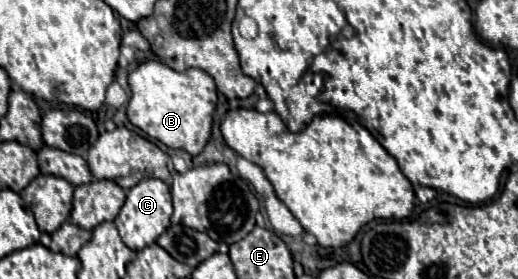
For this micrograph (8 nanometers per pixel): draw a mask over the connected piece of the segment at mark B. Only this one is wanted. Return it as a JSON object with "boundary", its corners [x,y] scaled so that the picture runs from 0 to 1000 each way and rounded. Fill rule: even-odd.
{"boundary":[[[278,222],[251,272],[247,308],[255,323],[247,366],[247,430],[282,473],[290,495],[309,502],[324,530],[355,538],[367,559],[382,559],[405,502],[413,394],[421,373],[417,301],[386,244],[336,258],[313,222]]]}

